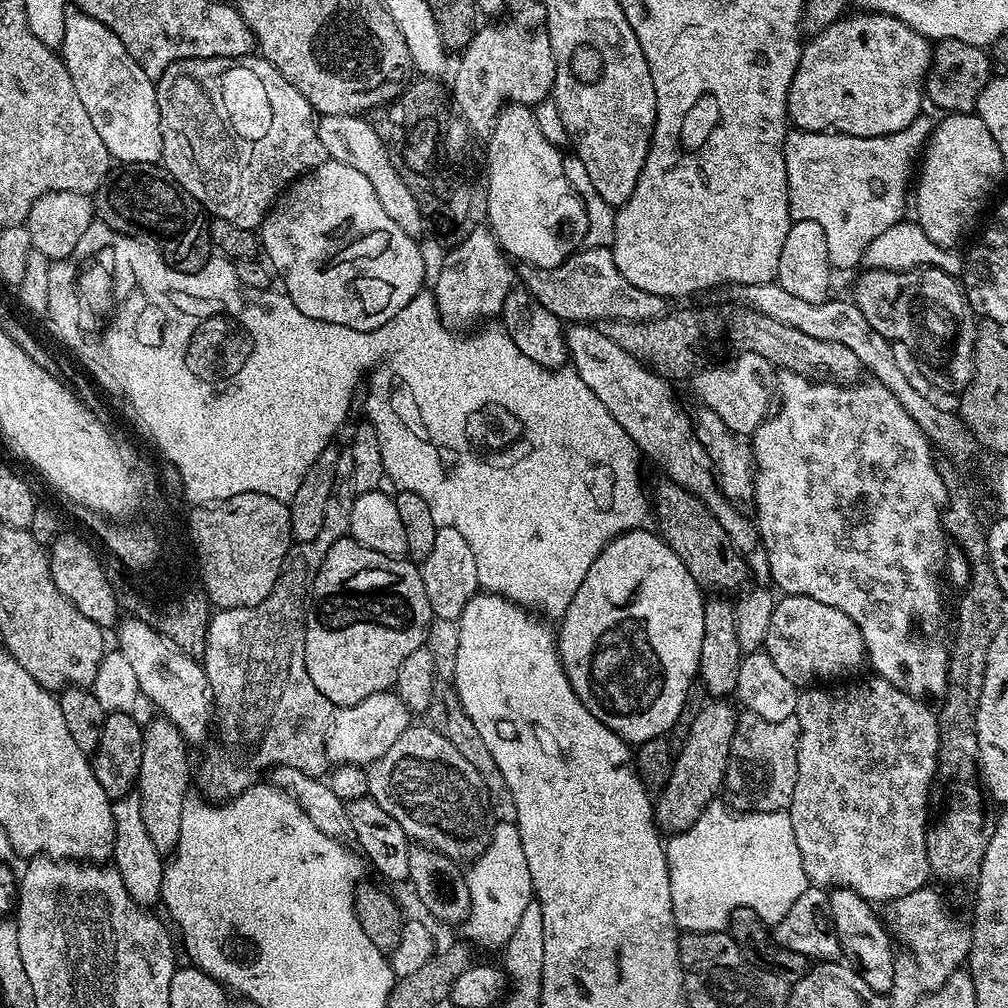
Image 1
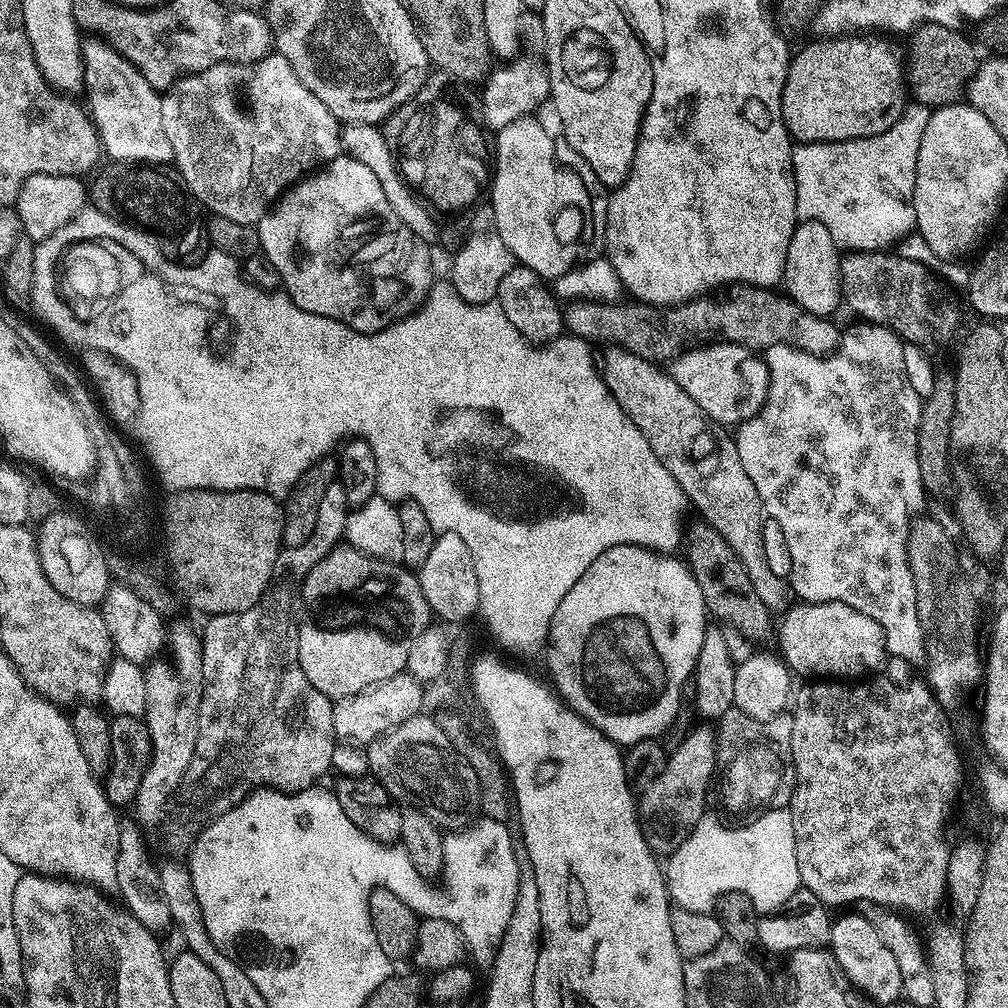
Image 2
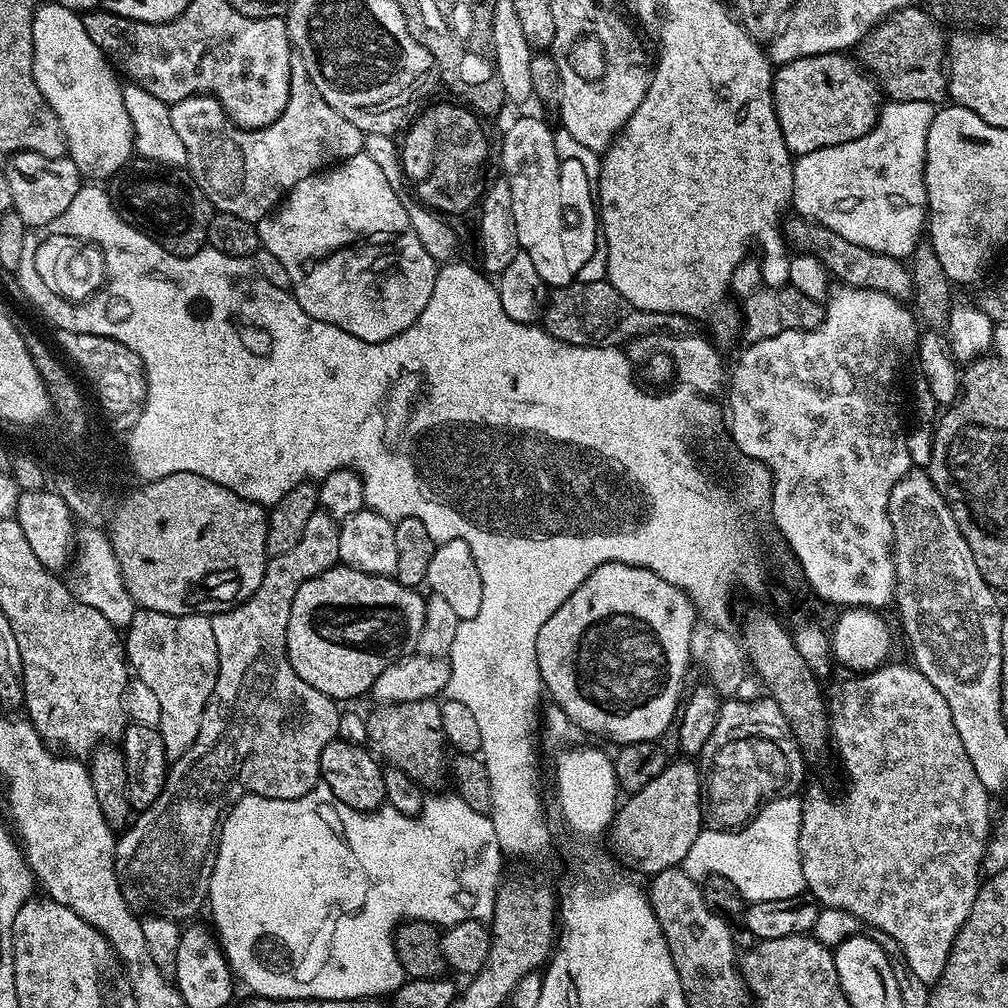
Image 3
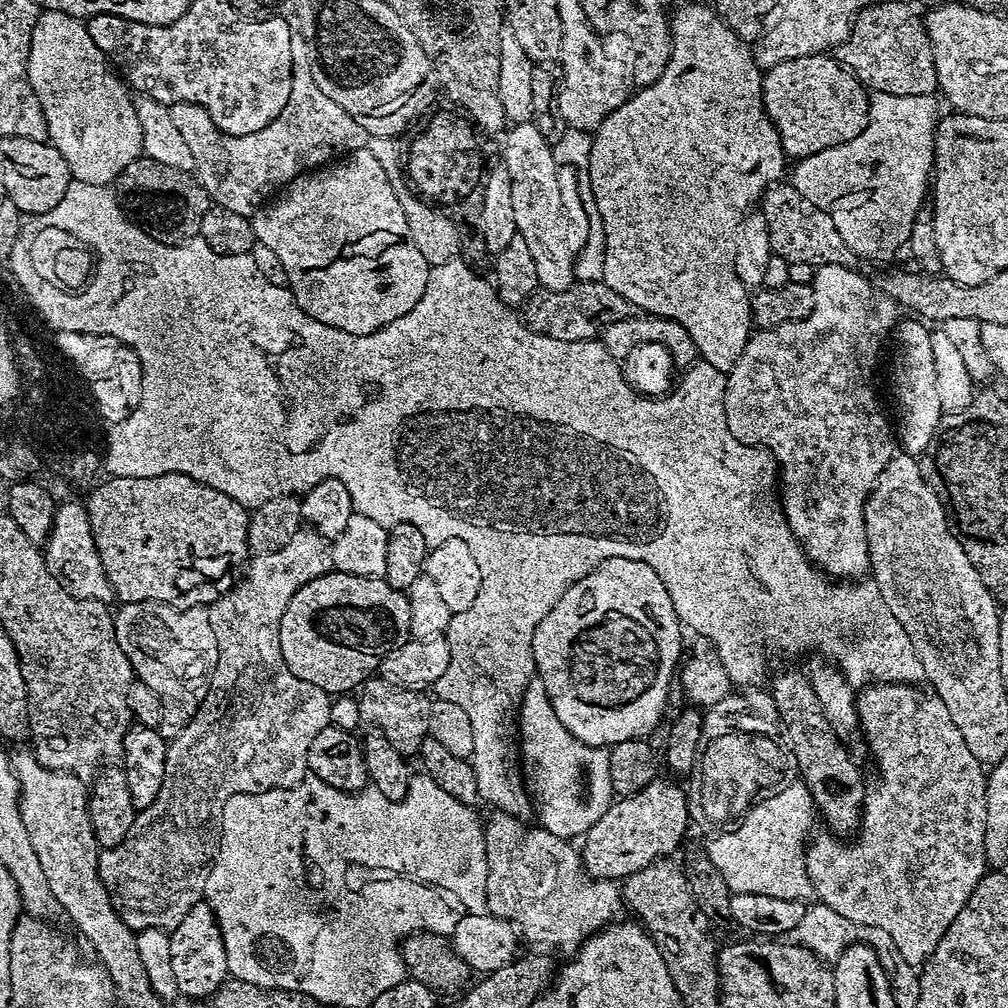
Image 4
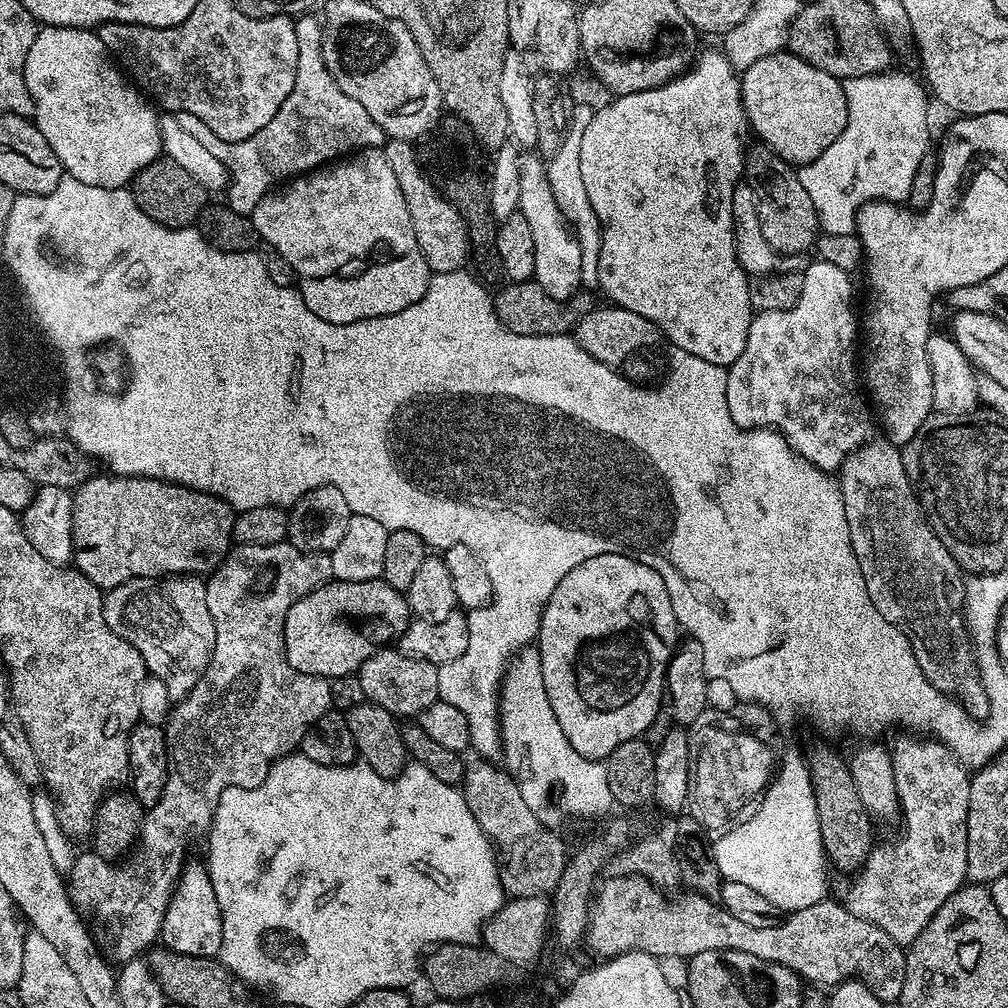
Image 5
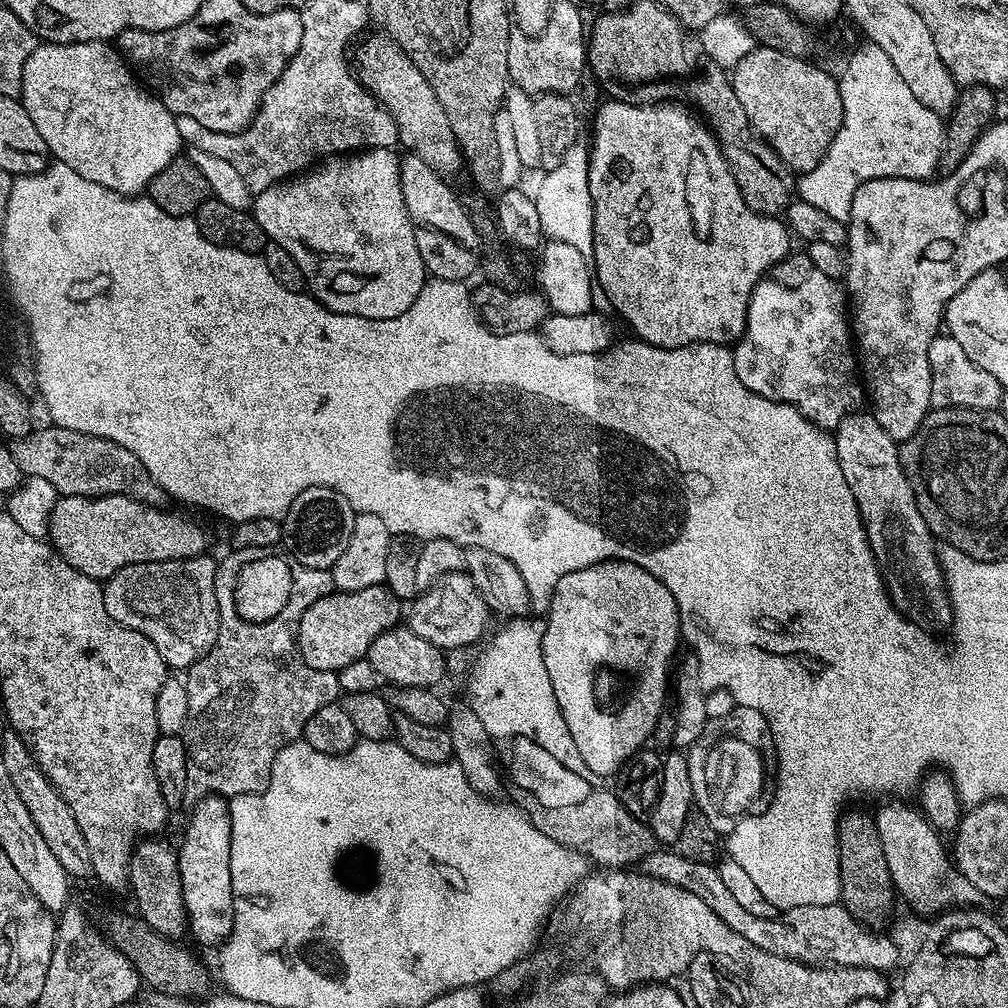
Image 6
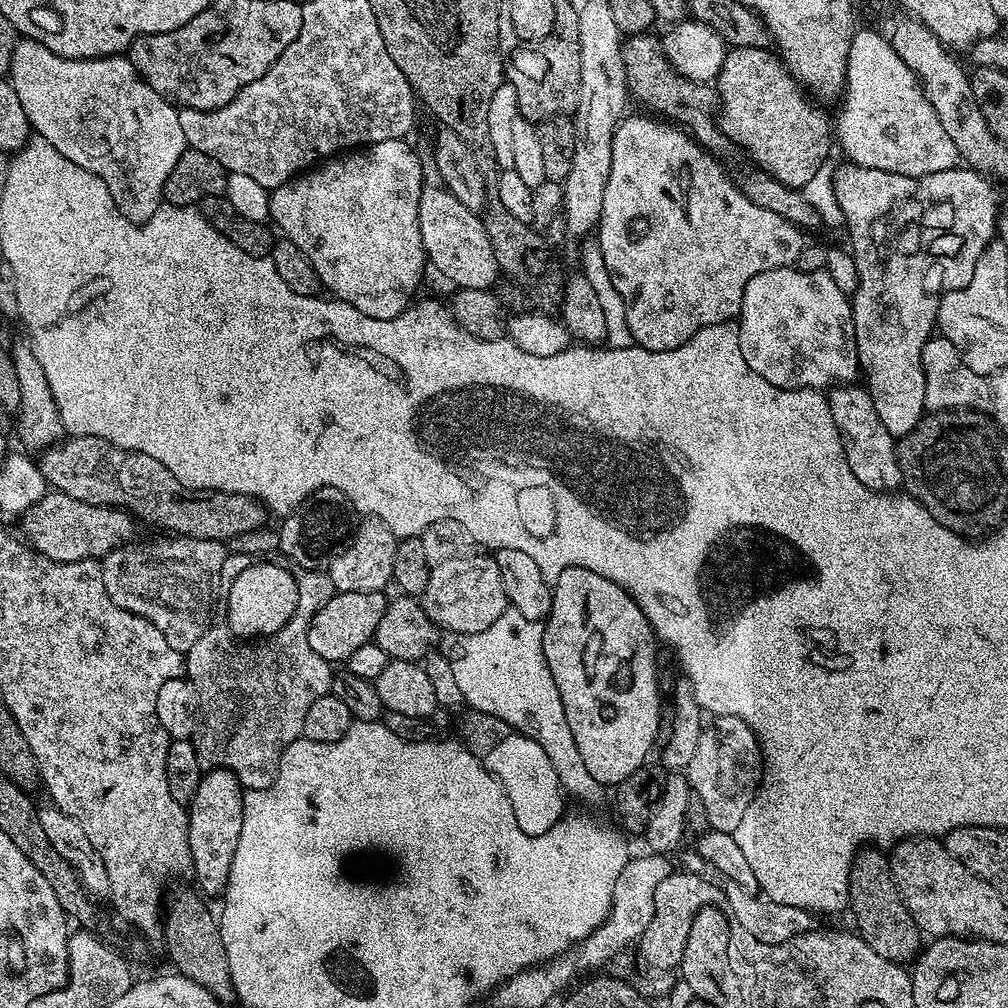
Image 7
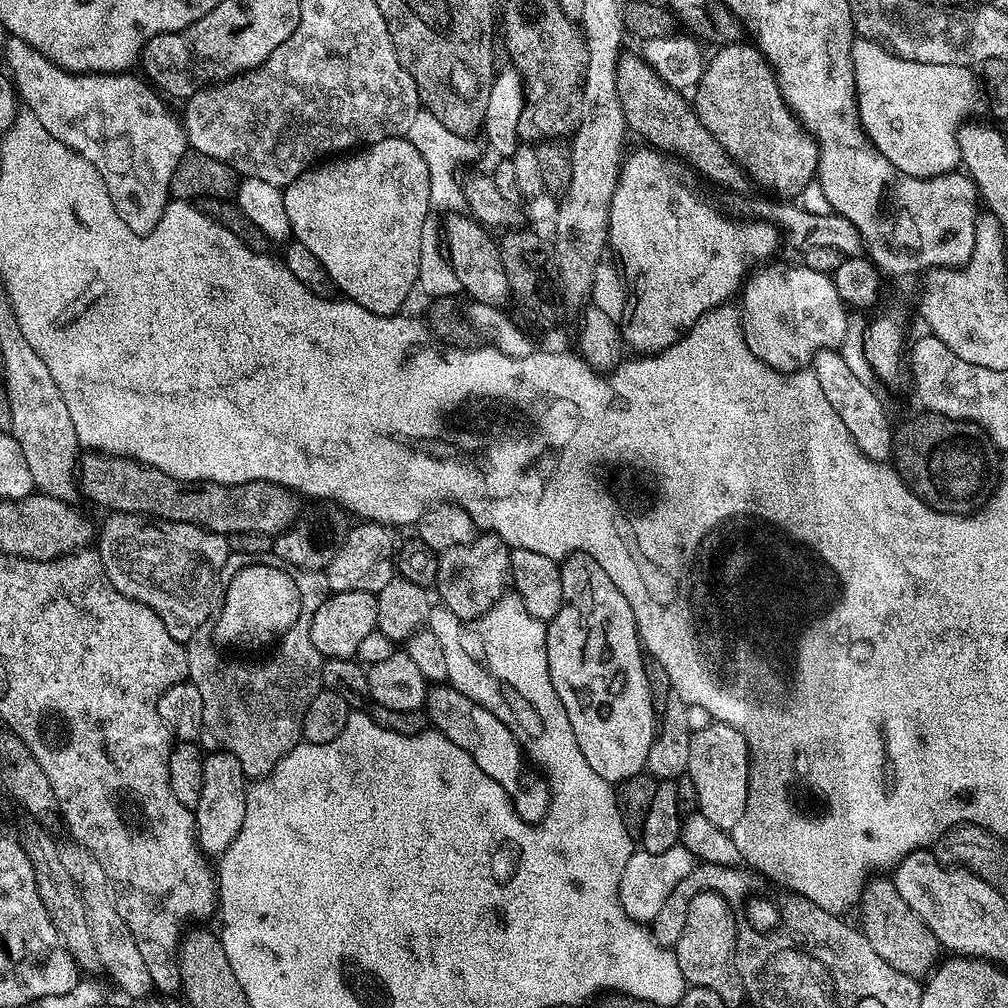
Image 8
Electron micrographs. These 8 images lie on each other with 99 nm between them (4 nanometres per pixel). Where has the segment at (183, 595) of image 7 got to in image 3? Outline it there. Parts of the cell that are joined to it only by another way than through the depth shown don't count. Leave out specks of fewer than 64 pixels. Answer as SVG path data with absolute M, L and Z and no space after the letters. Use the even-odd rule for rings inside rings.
M145 608L137 611L128 623L122 643L127 663L135 679L146 682L146 686L150 686L150 690L154 690L154 695L158 697L158 706L162 706L158 727L162 734L162 742L166 746L166 754L170 758L181 756L192 745L198 734L204 707L214 690L214 682L218 674L218 646L214 642L211 619L204 614L175 616Z

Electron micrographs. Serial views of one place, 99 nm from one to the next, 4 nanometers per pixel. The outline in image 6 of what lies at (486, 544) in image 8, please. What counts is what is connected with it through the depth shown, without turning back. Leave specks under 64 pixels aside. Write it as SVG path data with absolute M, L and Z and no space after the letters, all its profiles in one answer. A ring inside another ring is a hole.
M461 570L446 574L433 588L421 591L411 601L412 613L407 613L406 627L414 630L418 638L426 638L434 646L445 650L468 648L475 640L483 641L484 627L488 624L490 613L488 603L480 597L467 571Z

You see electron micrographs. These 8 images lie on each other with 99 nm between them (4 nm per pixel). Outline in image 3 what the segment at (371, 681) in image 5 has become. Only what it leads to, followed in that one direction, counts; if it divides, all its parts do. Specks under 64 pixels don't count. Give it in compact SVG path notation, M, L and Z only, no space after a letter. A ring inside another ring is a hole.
M435 699L415 700L414 702L402 702L401 704L384 704L373 716L367 717L367 722L368 739L373 745L376 743L377 749L375 748L375 751L385 761L388 759L387 763L391 767L405 772L411 780L416 781L417 785L432 784L439 778L440 771L443 768L445 771L446 756L444 760L443 748L446 748L446 741L440 718L440 704Z

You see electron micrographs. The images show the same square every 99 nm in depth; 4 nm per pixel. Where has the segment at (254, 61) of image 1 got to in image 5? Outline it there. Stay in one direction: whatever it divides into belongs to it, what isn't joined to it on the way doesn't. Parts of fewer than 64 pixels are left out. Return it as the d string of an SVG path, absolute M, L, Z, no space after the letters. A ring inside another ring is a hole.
M301 15L295 21L298 34L298 74L294 78L294 90L290 98L282 102L278 114L245 140L231 144L228 140L218 140L200 118L185 112L175 113L178 126L187 130L214 158L224 163L230 177L230 187L226 192L226 203L238 214L248 216L258 206L258 202L281 182L287 182L301 174L307 174L345 154L355 154L365 148L380 148L385 143L384 131L378 127L330 78L324 69L322 42L324 30L319 28L315 15Z

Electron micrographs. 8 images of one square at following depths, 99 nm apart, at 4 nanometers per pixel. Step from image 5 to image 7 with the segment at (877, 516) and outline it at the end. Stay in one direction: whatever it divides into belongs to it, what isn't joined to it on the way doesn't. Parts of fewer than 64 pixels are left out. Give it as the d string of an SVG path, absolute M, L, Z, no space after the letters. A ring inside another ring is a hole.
M849 382L836 387L827 393L830 414L840 431L844 443L846 462L854 476L874 492L896 490L901 487L900 467L896 457L896 440L882 426L882 418L878 418L878 410L874 410L874 402L870 398L867 387L859 383Z

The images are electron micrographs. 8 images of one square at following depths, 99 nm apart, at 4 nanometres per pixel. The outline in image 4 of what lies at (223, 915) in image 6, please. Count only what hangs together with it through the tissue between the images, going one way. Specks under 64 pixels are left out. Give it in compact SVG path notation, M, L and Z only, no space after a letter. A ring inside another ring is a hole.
M206 902L193 905L182 919L171 929L169 935L170 965L174 970L174 981L181 997L211 997L225 980L229 979L226 962L224 935L220 932L220 923L211 906Z

